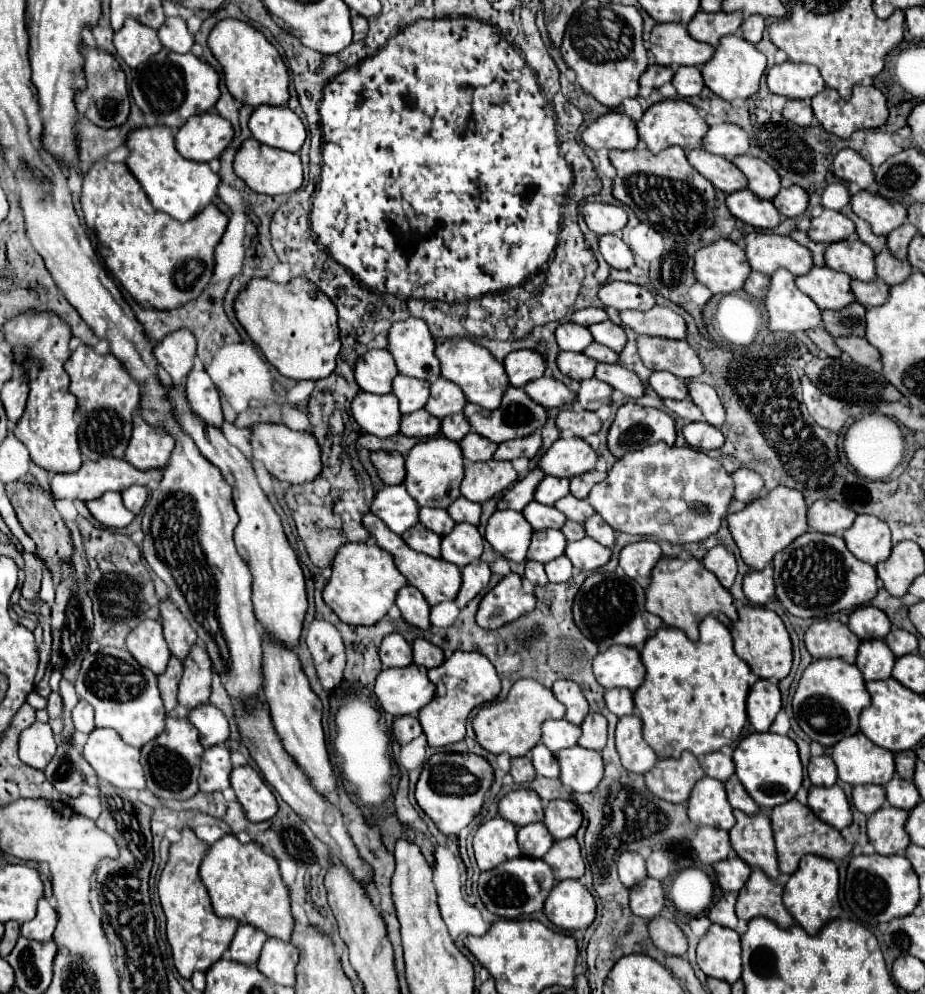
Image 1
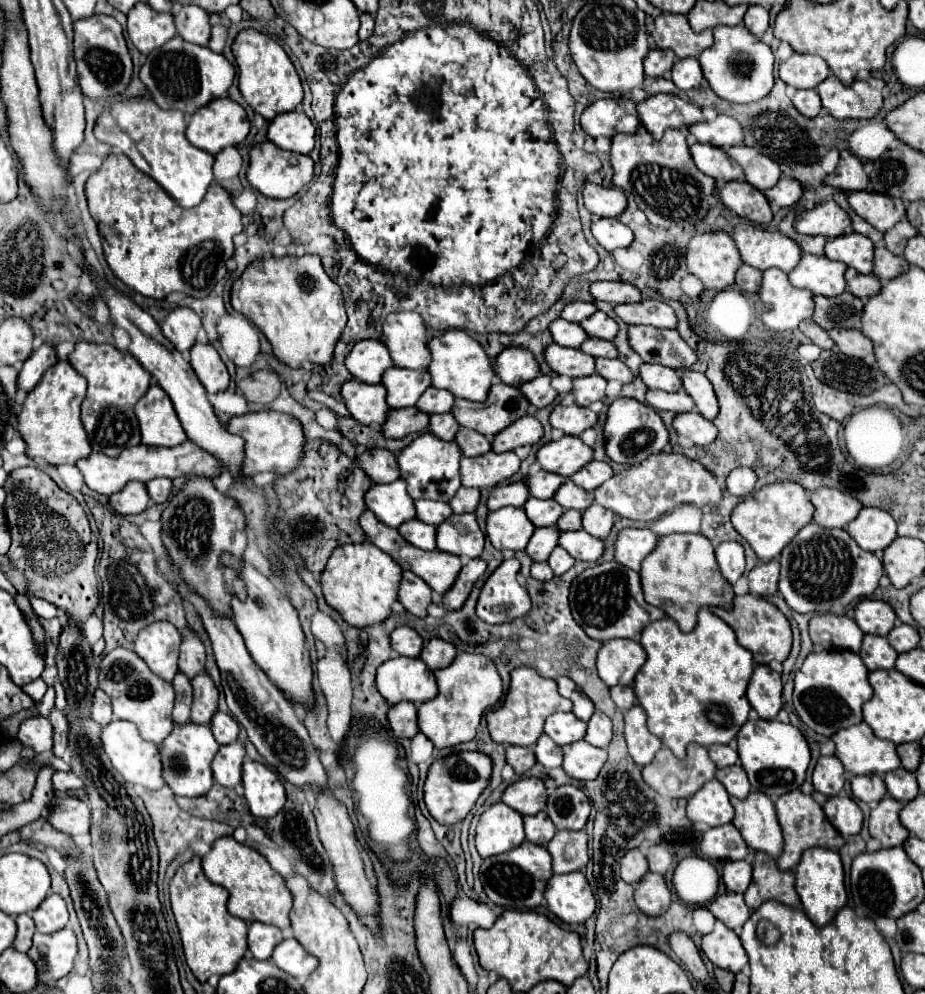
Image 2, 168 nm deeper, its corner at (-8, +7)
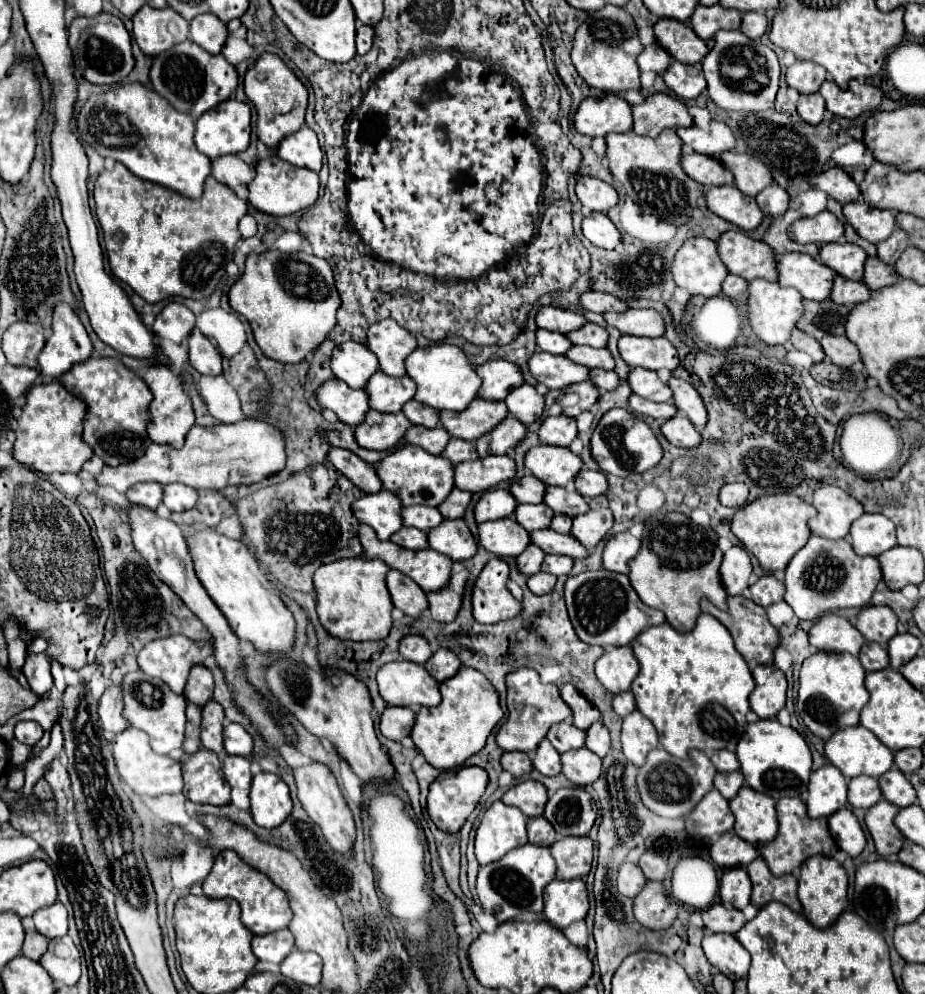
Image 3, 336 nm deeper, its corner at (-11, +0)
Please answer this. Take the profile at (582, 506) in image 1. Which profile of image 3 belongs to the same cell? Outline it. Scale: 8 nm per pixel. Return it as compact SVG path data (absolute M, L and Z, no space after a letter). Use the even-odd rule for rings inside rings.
M546 487L544 503L554 513L564 513L564 515L570 515L570 517L586 513L590 509L588 501L572 487Z

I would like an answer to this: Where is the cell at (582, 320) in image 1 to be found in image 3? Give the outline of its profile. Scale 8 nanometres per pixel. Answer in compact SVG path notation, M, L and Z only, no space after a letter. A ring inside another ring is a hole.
M546 305L538 311L536 315L536 325L548 331L556 331L556 333L568 333L574 331L578 327L582 327L586 323L586 317L582 313L574 313L568 309L558 309L552 305Z

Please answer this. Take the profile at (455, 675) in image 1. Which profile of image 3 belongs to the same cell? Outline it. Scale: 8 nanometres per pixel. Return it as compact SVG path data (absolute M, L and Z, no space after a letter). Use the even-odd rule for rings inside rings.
M462 667L452 679L442 681L440 693L442 703L438 707L420 707L410 737L418 753L422 753L432 767L448 771L484 749L488 735L504 717L504 711L500 709L498 693L494 687L480 671L472 667Z

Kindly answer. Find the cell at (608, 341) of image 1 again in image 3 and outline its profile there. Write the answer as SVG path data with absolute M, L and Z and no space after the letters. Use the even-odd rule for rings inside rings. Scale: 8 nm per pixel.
M586 323L584 327L570 331L566 335L574 345L588 345L588 347L606 347L608 343L608 333L600 325Z

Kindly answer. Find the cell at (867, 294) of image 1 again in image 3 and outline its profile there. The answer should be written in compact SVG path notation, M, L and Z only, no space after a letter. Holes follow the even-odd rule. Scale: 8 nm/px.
M836 277L834 285L832 285L832 293L830 299L840 303L840 305L850 305L854 307L856 303L862 303L870 297L870 289L864 287L862 281L850 281L844 277Z

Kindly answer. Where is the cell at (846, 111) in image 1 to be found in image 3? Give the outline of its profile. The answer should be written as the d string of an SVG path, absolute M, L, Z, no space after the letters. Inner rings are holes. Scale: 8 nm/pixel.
M852 80L846 91L834 81L824 81L820 85L820 95L826 99L828 111L846 119L856 119L860 113L876 109L882 101L882 91L878 87L857 80Z

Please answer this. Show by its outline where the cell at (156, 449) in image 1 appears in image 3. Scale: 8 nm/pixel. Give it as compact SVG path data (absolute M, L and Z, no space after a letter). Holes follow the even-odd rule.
M150 365L148 371L142 375L142 381L150 387L154 399L150 403L150 417L152 423L148 425L148 435L152 441L156 443L170 443L172 447L180 447L184 445L184 437L190 431L190 427L194 425L194 409L192 409L192 401L186 395L184 387L182 387L182 379L178 373L174 373L168 365Z

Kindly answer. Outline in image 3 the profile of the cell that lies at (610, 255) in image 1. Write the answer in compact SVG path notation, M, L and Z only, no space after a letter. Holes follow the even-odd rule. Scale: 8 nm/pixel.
M598 211L588 213L582 219L582 233L590 243L602 249L616 249L616 245L620 243L620 233L606 213L598 213Z

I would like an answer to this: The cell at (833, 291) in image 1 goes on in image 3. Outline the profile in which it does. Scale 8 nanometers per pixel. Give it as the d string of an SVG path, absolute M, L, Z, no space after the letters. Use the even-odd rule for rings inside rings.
M782 253L776 265L780 287L794 287L804 299L828 299L836 273L824 267L824 263L804 253Z

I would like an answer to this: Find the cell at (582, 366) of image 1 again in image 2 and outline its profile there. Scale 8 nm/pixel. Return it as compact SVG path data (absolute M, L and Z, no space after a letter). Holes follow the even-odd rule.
M551 344L545 348L545 358L557 374L565 374L569 378L595 374L595 358L577 348Z

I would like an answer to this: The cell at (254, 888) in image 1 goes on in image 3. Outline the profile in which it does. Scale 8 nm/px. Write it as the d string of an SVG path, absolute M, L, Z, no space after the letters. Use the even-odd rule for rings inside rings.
M222 851L214 859L214 867L206 881L202 883L202 891L210 899L236 899L242 909L242 921L254 935L266 935L272 931L286 929L292 921L292 909L288 897L282 889L278 889L264 873L256 871L248 863L244 863L234 851Z

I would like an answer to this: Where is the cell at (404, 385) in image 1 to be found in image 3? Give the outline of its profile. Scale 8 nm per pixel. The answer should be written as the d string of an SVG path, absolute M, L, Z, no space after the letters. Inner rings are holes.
M376 371L366 387L368 405L380 413L398 413L416 393L416 383L410 377L388 377Z

